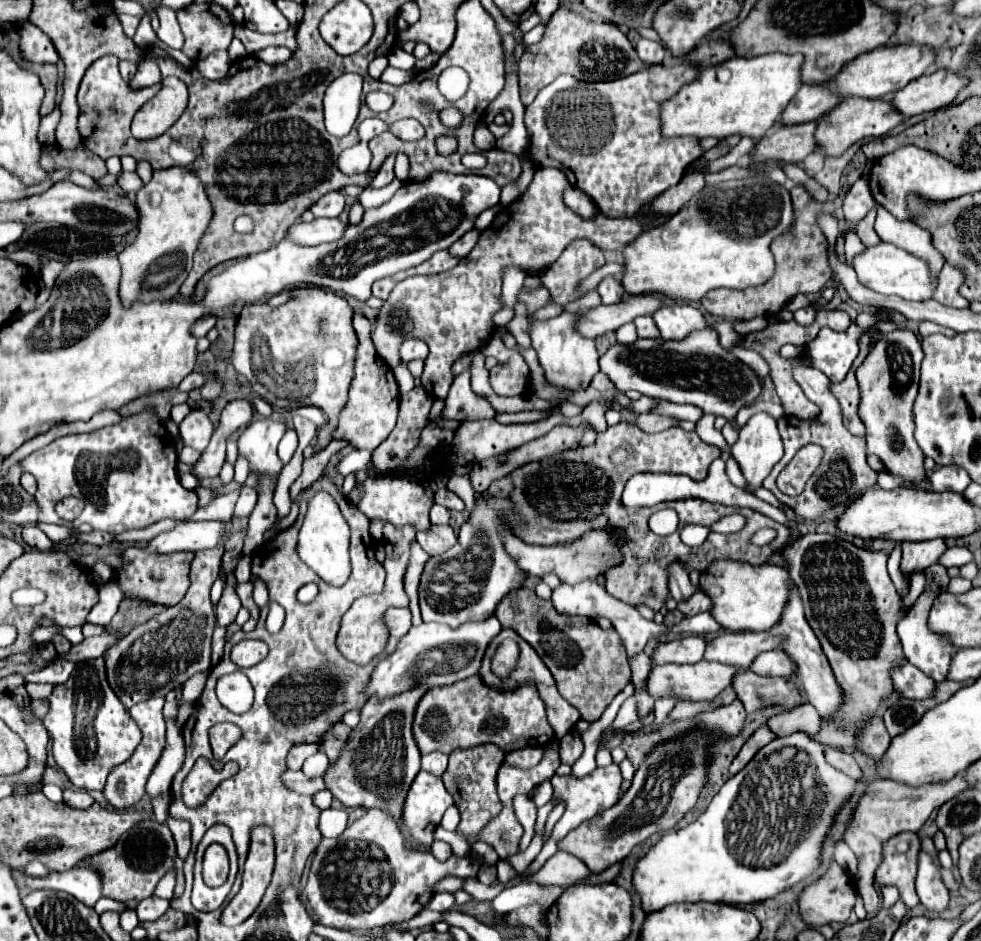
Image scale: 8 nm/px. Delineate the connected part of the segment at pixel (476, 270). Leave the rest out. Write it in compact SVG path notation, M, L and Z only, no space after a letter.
M538 168L530 188L510 206L500 210L492 226L482 232L474 250L456 268L432 276L412 276L396 284L390 298L380 308L372 342L386 364L394 366L396 350L404 338L416 336L426 340L430 354L424 364L422 386L430 396L446 398L452 384L452 362L466 352L480 350L494 334L492 314L500 310L498 294L504 266L516 264L532 274L544 272L562 250L578 238L594 242L600 250L622 250L650 228L644 218L674 216L694 194L704 190L704 184L702 172L690 172L678 182L678 186L660 194L652 204L642 206L634 218L606 218L606 214L596 212L586 220L562 202L562 186L568 186L568 178L558 168Z

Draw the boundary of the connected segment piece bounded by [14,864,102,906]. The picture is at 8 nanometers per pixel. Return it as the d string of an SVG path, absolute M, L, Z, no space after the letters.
M80 864L66 872L48 872L48 876L44 878L32 878L26 876L22 870L14 870L14 880L18 890L62 890L66 894L72 894L86 906L94 906L102 898L102 882L98 882L98 872L94 872L92 866Z

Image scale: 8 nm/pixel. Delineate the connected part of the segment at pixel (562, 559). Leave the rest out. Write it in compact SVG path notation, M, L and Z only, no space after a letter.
M502 530L502 536L504 536L506 552L514 558L516 566L522 572L532 576L544 576L548 572L554 572L562 582L568 582L568 584L574 584L586 578L598 578L620 560L620 552L618 552L620 536L612 532L588 532L578 540L574 540L572 544L556 544L556 546L530 546L506 530Z

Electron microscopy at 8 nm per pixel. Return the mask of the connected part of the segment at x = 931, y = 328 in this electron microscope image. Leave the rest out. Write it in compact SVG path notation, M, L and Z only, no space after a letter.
M922 320L920 324L918 324L918 332L920 332L920 336L922 338L926 338L926 336L932 336L932 334L944 334L944 336L954 336L954 332L950 330L950 328L944 328L944 326L938 326L938 324L934 324L934 322L926 322L926 320Z

